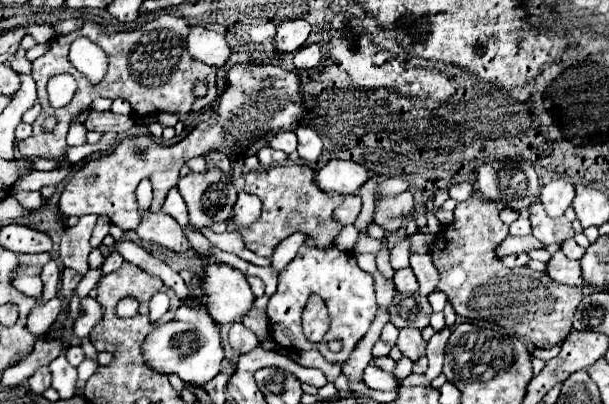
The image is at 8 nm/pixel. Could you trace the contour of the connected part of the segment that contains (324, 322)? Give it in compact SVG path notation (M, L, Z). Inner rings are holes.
M309 296L303 310L303 334L311 342L321 342L329 330L329 316L325 302L319 296Z

